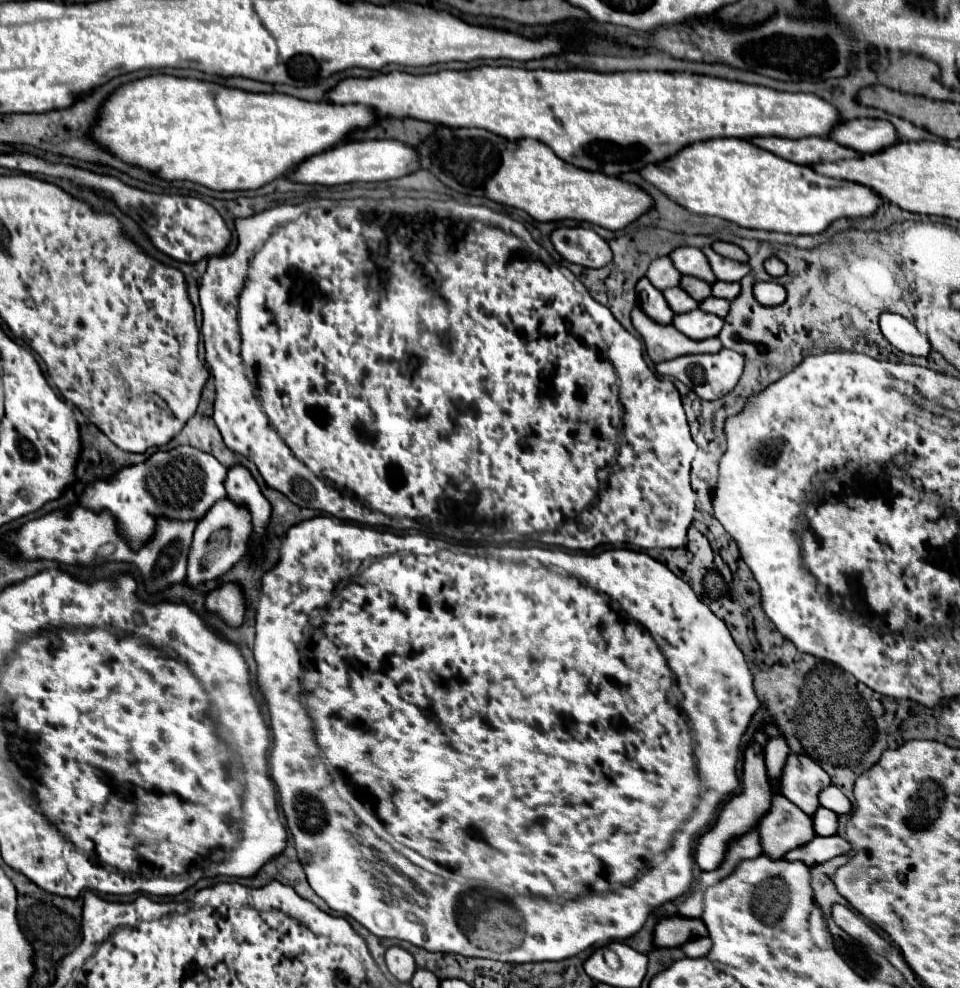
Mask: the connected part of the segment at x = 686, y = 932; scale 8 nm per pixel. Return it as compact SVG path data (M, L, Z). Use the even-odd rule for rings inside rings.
M668 917L662 919L654 929L654 947L682 947L686 941L706 937L708 931L700 919Z

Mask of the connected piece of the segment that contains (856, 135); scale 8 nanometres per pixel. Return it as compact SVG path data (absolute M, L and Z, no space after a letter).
M852 119L834 127L832 139L860 153L880 153L900 141L896 127L884 119Z

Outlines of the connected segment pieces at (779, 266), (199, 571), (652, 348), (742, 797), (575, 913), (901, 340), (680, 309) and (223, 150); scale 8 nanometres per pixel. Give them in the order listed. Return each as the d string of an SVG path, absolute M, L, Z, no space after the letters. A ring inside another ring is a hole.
M776 257L766 259L766 261L764 261L764 269L766 269L766 273L772 275L772 277L782 277L782 275L786 273L786 265L784 265L780 259L776 259Z
M230 499L218 501L208 515L196 525L192 537L192 549L188 553L188 577L186 585L196 589L206 581L216 581L224 577L244 555L246 555L246 539L250 535L250 515L246 509L240 509Z
M642 309L632 311L632 323L636 331L642 335L646 343L648 357L654 363L676 359L680 355L698 355L698 353L716 353L722 349L722 343L718 337L704 339L704 341L692 341L690 337L684 337L678 333L672 325L660 325L646 317Z
M758 731L758 733L754 735L754 741L748 745L748 749L746 749L746 753L744 753L744 777L742 777L744 789L742 789L742 793L740 793L740 795L734 795L734 797L722 807L722 811L720 811L714 827L712 827L706 835L702 835L702 839L700 839L698 845L696 845L696 855L694 855L694 859L696 859L696 863L698 863L698 867L700 867L702 871L718 869L718 867L720 867L720 861L724 861L724 853L728 851L728 845L730 845L736 837L752 831L752 829L758 825L758 821L760 821L760 819L770 811L770 807L772 807L772 797L774 797L774 795L770 793L770 785L768 785L768 777L766 777L764 745L766 745L766 737L764 737L762 731Z
M318 515L314 519L302 521L292 529L288 529L278 565L270 569L262 579L262 593L260 593L256 625L254 625L256 627L254 659L258 665L256 687L260 689L264 703L268 707L270 727L274 735L270 773L276 783L276 789L280 795L280 807L284 811L286 825L294 835L298 859L306 871L310 887L316 891L316 895L320 895L328 903L332 911L354 917L376 937L408 941L416 947L424 947L426 951L434 951L434 953L460 953L464 957L484 957L484 959L496 959L506 963L562 961L578 955L580 951L596 943L602 945L614 939L628 939L636 935L646 923L648 915L658 905L672 901L674 893L686 893L690 889L692 863L694 863L692 847L694 847L694 841L698 839L696 835L700 835L702 829L706 829L712 819L715 819L717 813L715 811L722 803L722 797L730 795L738 787L738 777L736 777L738 745L752 721L752 715L760 709L760 701L752 687L752 673L744 661L744 655L740 653L738 645L732 641L728 627L708 609L708 605L700 605L700 603L702 601L690 589L690 585L684 583L680 577L676 577L668 567L654 561L646 553L630 551L630 549L608 549L596 557L582 555L582 553L566 553L562 549L512 545L496 547L494 551L494 545L451 544L443 539L432 538L415 531L396 535L388 531L376 531L364 525L356 525L351 521L336 519L330 515ZM298 643L300 643L300 655L304 661L300 687L298 687ZM668 665L676 673L676 683L684 693L682 707L678 703L672 703L674 675L668 669ZM582 677L588 677L590 685L594 685L594 707L598 709L588 709L588 689L584 689L584 685L576 685L576 681L580 681ZM682 709L692 719L693 738ZM320 751L334 767L346 771L352 795L376 815L389 833L385 834L387 841L406 846L404 855L384 843L368 825L364 825L354 815L350 805L338 797ZM666 849L668 849L666 861L660 861L658 865L652 865L652 867L646 865ZM476 887L491 888L500 893L494 893L494 895L464 893Z
M882 313L880 315L880 329L882 335L902 353L926 357L930 355L932 347L928 343L928 337L922 335L914 323L910 323L906 317L898 313Z
M680 287L666 289L664 291L664 299L668 301L668 305L670 305L670 309L674 313L688 313L688 311L698 309L698 303L686 291L682 291Z
M152 75L126 83L110 95L104 109L100 109L100 121L92 129L92 137L126 163L154 171L166 181L188 179L216 191L248 191L296 171L308 157L348 141L354 131L366 131L376 123L378 113L364 105L312 103L284 93L252 93L200 79Z

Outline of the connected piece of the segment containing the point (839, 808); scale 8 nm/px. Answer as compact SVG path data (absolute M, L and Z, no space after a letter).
M834 785L826 787L826 789L820 793L818 801L820 801L822 807L834 811L836 815L842 815L842 813L848 813L848 811L850 811L850 801L848 801L846 795L844 795L838 787L834 787Z

